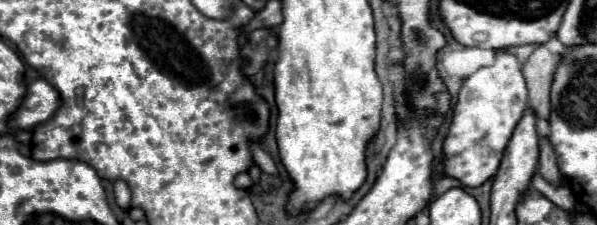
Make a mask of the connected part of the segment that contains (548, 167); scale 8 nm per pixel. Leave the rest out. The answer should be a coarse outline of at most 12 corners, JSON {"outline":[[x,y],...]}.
{"outline":[[545,136],[539,138],[539,174],[559,184],[555,152]]}

